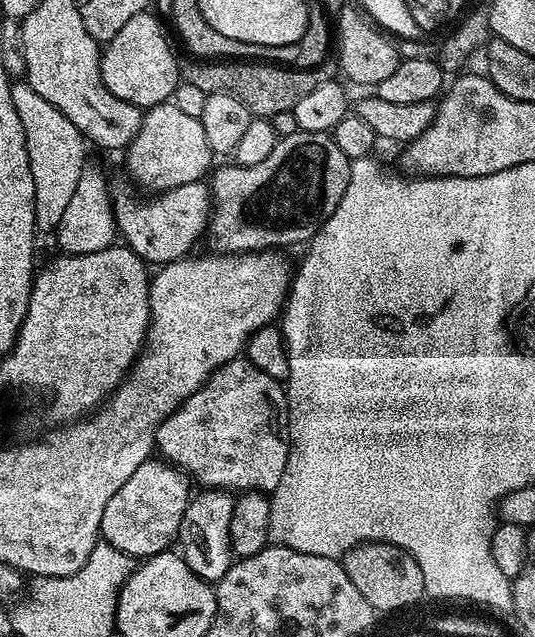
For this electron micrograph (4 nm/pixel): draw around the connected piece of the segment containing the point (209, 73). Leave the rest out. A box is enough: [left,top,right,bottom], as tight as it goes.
[179,60,338,118]

